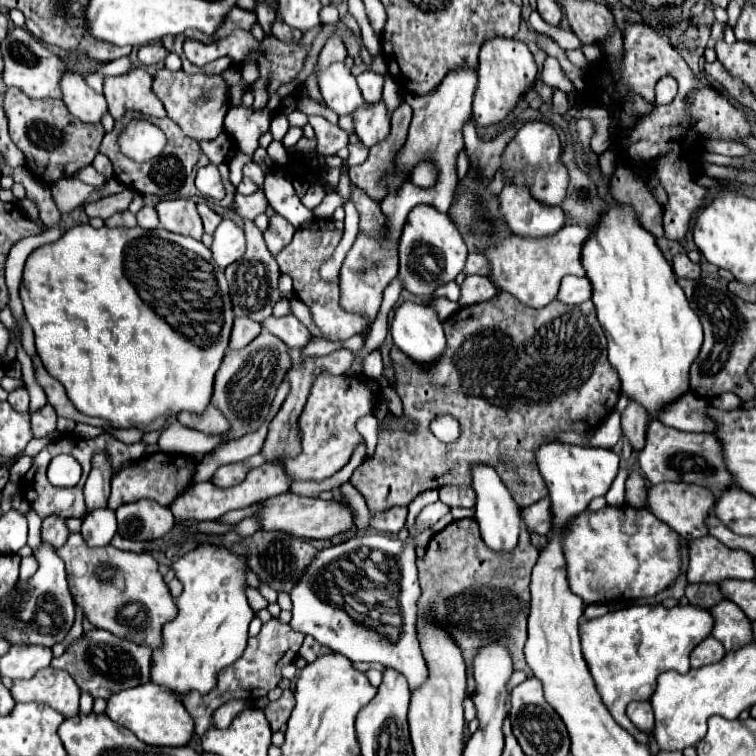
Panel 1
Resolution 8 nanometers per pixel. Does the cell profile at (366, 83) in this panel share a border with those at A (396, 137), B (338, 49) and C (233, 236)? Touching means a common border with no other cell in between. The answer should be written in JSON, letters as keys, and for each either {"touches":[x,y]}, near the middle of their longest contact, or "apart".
{"A":"apart","B":"apart","C":"apart"}

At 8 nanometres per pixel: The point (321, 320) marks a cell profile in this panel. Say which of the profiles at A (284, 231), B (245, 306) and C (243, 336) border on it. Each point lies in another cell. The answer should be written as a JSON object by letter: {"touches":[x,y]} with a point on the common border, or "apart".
{"A":{"touches":[287,243]},"B":{"touches":[277,263]},"C":"apart"}

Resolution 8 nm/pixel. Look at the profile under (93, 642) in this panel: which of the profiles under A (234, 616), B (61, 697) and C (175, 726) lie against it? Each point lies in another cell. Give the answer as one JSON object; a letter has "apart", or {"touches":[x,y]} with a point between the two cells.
{"A":{"touches":[150,665]},"B":{"touches":[69,676]},"C":{"touches":[128,689]}}

